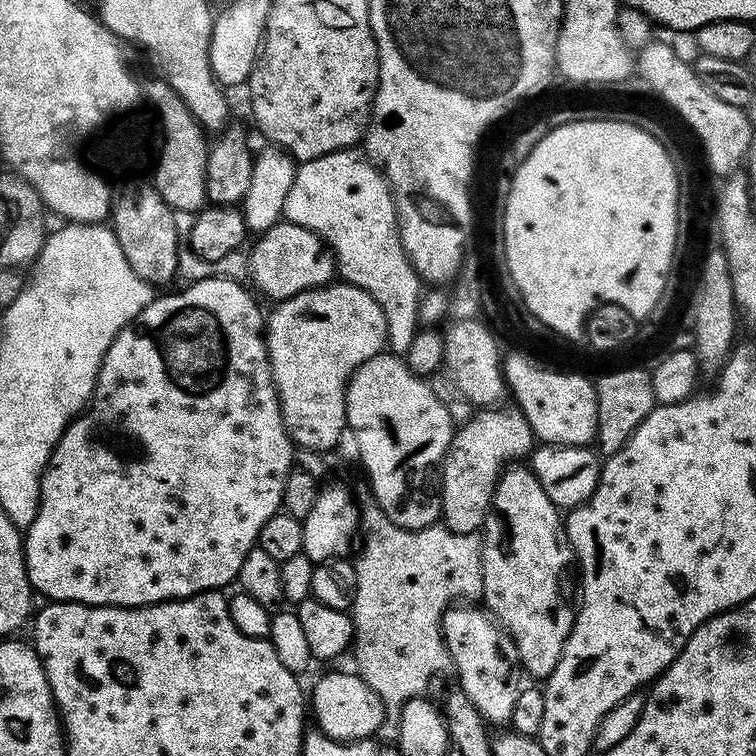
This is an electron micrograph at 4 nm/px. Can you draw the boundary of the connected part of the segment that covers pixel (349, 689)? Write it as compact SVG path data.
M328 672L316 685L310 688L310 712L316 715L315 727L332 740L355 742L377 735L376 731L384 724L384 700L364 680L351 676L348 672Z

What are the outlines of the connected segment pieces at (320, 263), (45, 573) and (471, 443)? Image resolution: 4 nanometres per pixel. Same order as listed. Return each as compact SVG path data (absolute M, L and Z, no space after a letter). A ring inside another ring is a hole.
M281 222L259 237L248 256L251 283L256 283L272 302L288 300L307 288L322 288L333 283L337 275L336 258L332 249L320 237L297 224Z
M214 276L189 283L185 292L176 292L173 296L157 295L128 327L112 339L112 345L100 364L100 377L96 379L90 407L61 434L51 461L41 475L38 503L22 536L24 571L39 595L41 592L52 602L139 608L145 604L162 604L165 600L184 600L199 592L224 590L231 580L233 583L239 577L242 558L246 558L248 549L259 541L264 523L281 511L284 483L293 467L294 449L294 441L284 427L280 395L276 393L268 361L266 316L263 311L260 313L259 306L244 287L235 280ZM188 320L200 327L193 330L192 336L188 336Z
M480 410L472 419L461 423L444 453L444 485L440 488L440 504L444 507L442 524L457 537L468 536L483 525L501 472L509 462L515 461L512 460L515 456L527 457L534 447L532 427L524 413L500 411Z

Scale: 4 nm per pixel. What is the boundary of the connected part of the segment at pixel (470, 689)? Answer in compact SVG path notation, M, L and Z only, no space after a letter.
M452 606L442 617L442 635L448 646L451 663L456 664L460 675L459 691L474 702L485 718L491 716L511 717L522 691L520 659L516 656L516 644L499 623L487 611L476 608Z

